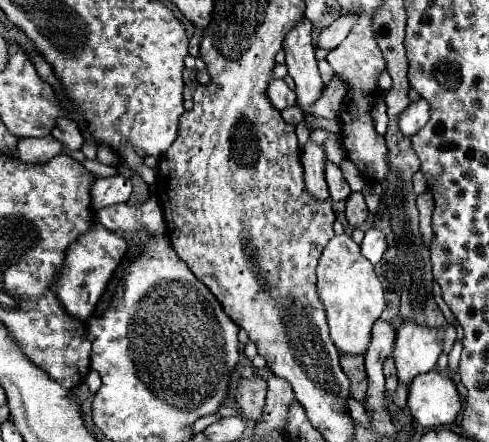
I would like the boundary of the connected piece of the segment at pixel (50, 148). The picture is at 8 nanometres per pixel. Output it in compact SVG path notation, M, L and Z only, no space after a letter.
M51 135L49 137L41 137L41 139L19 139L19 145L17 145L17 157L25 163L45 163L57 155L65 153L65 147L53 139Z

